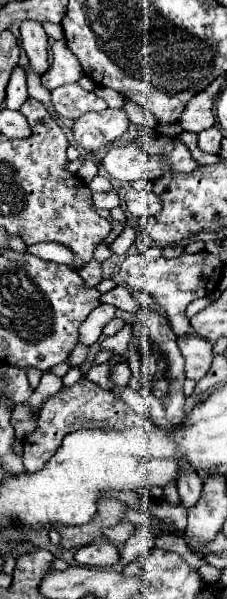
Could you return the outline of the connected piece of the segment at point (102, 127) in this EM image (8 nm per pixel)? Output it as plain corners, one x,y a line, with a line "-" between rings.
104,109
96,113
82,115
72,125
72,133
76,137
78,147
86,151
100,151
110,141
120,139
130,127
128,113
124,109

